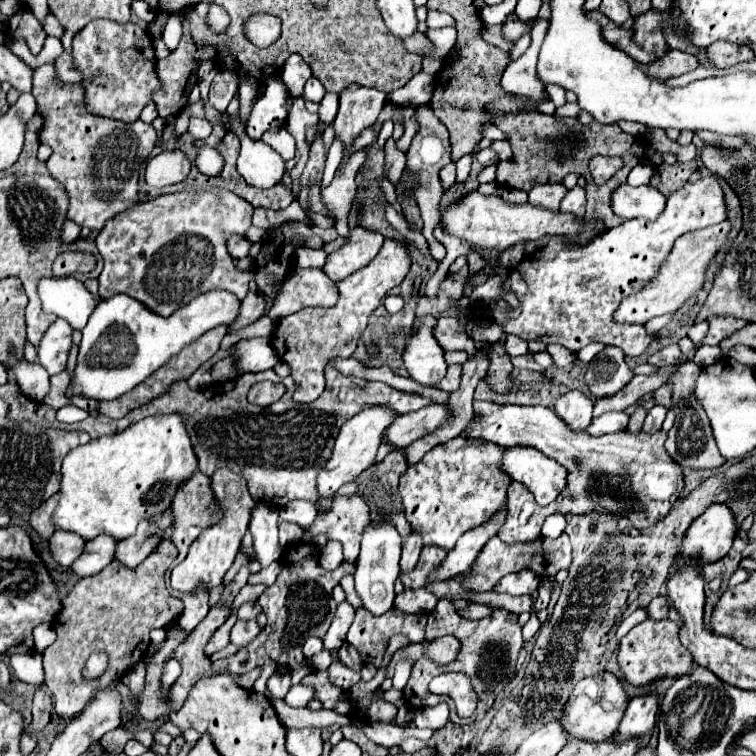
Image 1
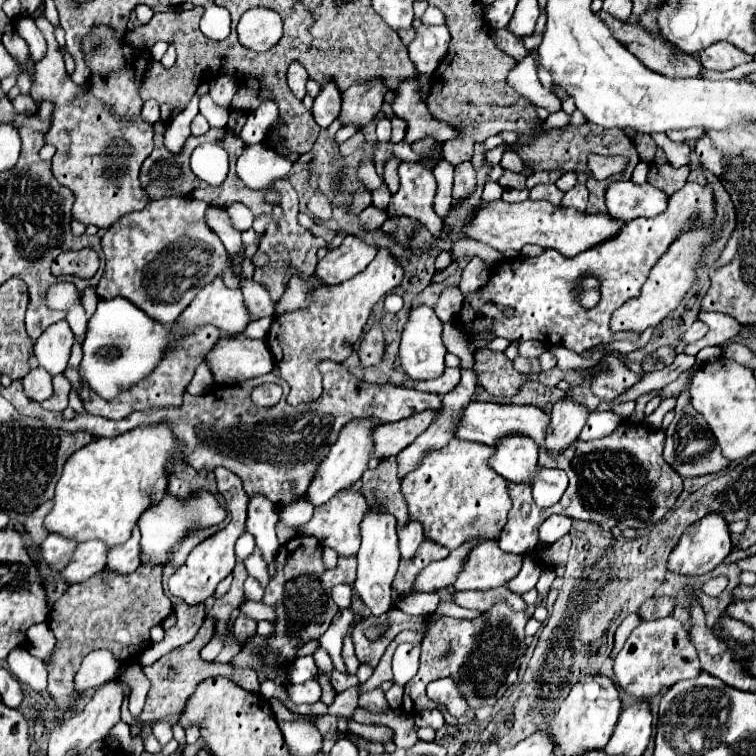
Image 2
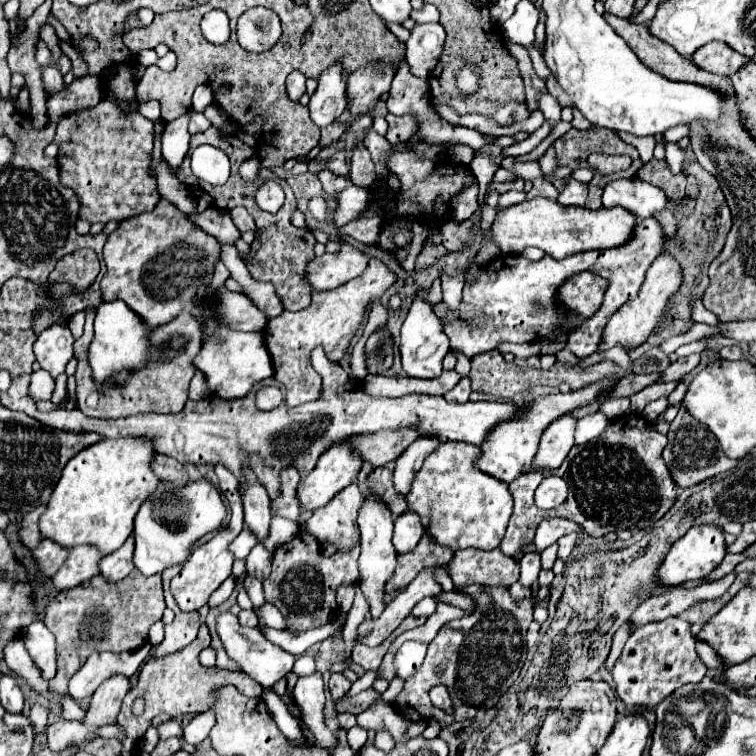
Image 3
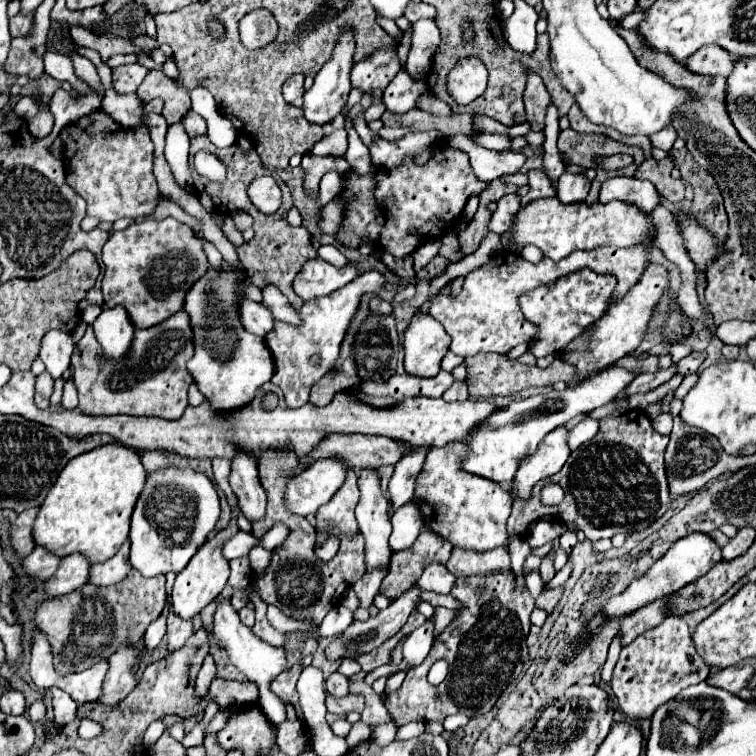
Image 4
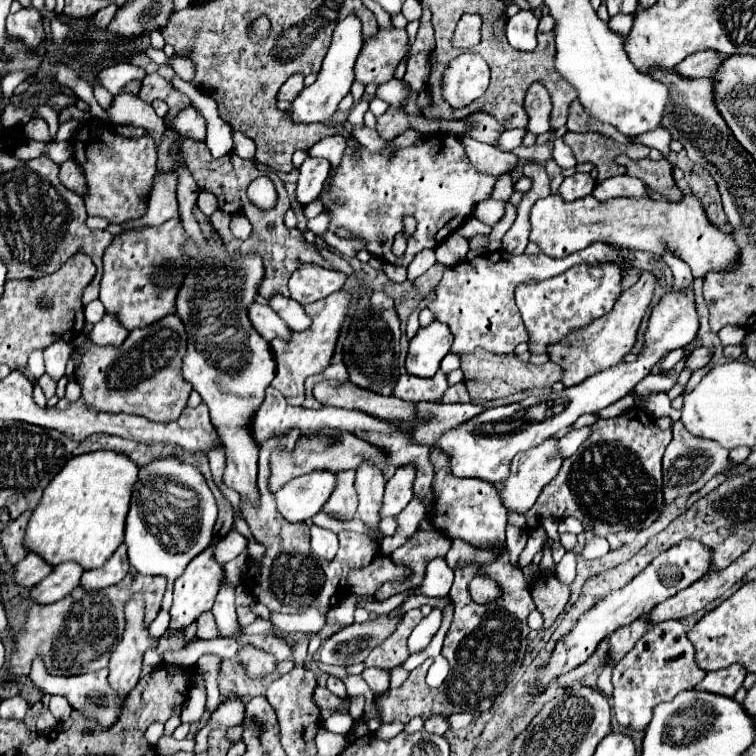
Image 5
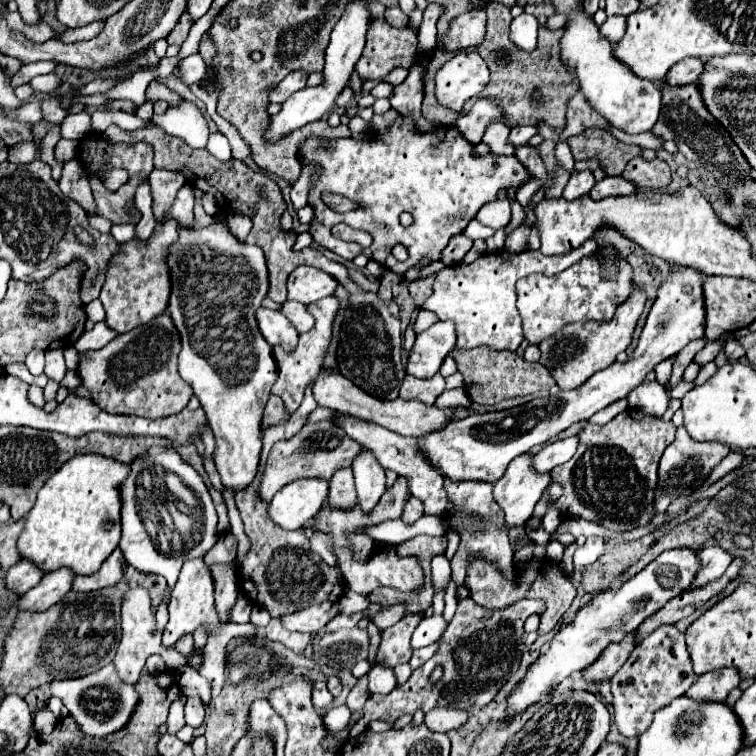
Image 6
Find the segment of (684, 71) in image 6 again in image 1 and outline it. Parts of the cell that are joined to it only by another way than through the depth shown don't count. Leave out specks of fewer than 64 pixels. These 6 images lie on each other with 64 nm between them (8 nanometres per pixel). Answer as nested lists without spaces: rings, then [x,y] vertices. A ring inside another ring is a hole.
[[[712,42],[708,46],[708,56],[712,58],[712,62],[718,68],[732,68],[740,62],[748,62],[754,60],[754,52],[748,46],[740,46],[740,44],[732,44],[732,42]]]

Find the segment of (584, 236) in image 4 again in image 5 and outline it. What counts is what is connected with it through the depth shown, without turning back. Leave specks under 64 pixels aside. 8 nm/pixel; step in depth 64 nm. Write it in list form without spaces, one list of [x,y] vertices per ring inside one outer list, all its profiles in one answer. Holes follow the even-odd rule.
[[[558,194],[548,196],[532,206],[530,242],[536,242],[550,258],[564,258],[592,242],[614,244],[628,250],[650,250],[654,254],[662,254],[668,248],[690,264],[696,278],[710,270],[732,268],[738,260],[738,246],[732,234],[714,228],[694,196],[684,196],[682,202],[654,198],[612,198],[598,202],[594,196],[564,202]]]

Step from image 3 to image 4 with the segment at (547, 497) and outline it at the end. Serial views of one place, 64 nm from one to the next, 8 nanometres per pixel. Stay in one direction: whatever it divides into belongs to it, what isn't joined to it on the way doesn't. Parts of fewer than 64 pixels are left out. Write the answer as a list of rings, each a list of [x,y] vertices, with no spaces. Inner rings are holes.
[[[546,484],[544,486],[544,490],[542,490],[542,494],[540,494],[540,500],[542,500],[542,504],[546,504],[546,506],[554,506],[554,504],[560,504],[562,500],[564,500],[564,490],[562,490],[562,486],[560,484]]]

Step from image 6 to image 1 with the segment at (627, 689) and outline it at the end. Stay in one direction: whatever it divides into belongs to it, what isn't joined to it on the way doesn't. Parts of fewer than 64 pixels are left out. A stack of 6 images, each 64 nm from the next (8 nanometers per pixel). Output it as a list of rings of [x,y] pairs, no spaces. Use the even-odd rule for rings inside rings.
[[[644,620],[642,624],[634,626],[622,640],[618,648],[618,662],[620,662],[620,676],[636,686],[648,684],[652,680],[664,676],[684,676],[692,670],[692,656],[678,640],[680,626],[672,620]]]

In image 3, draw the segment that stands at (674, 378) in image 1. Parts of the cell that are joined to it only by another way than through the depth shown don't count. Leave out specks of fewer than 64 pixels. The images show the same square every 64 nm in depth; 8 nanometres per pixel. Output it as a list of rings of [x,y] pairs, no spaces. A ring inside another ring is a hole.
[[[680,402],[680,410],[678,410],[676,418],[670,422],[668,444],[666,444],[662,456],[664,456],[664,462],[666,462],[674,482],[680,488],[694,486],[706,478],[714,478],[736,466],[736,460],[730,460],[728,456],[724,456],[716,436],[712,436],[712,432],[708,432],[708,428],[704,428],[704,424],[700,424],[698,420],[692,420],[692,416],[688,416],[688,408],[684,408],[684,402]]]

